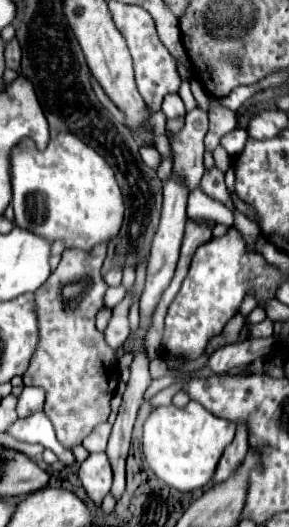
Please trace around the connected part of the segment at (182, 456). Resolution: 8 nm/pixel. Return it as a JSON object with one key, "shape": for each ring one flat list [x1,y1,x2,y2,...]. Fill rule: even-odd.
{"shape":[[196,401,186,407,158,407,144,423,144,455,152,471,170,487,178,491,202,489,216,473,216,465,230,441,234,439,236,425,208,413]]}

